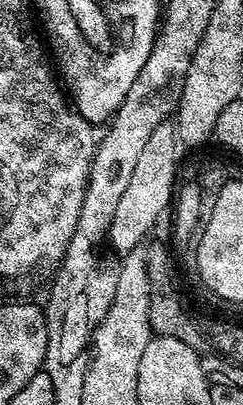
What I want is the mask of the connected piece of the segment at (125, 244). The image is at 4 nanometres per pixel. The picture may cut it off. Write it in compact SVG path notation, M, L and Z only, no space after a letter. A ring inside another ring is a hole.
M167 119L156 125L136 161L135 171L132 173L120 202L116 205L107 240L120 255L137 250L144 235L153 227L167 205L172 201L174 193L174 177L180 163L180 144L176 136L176 126L173 120Z

